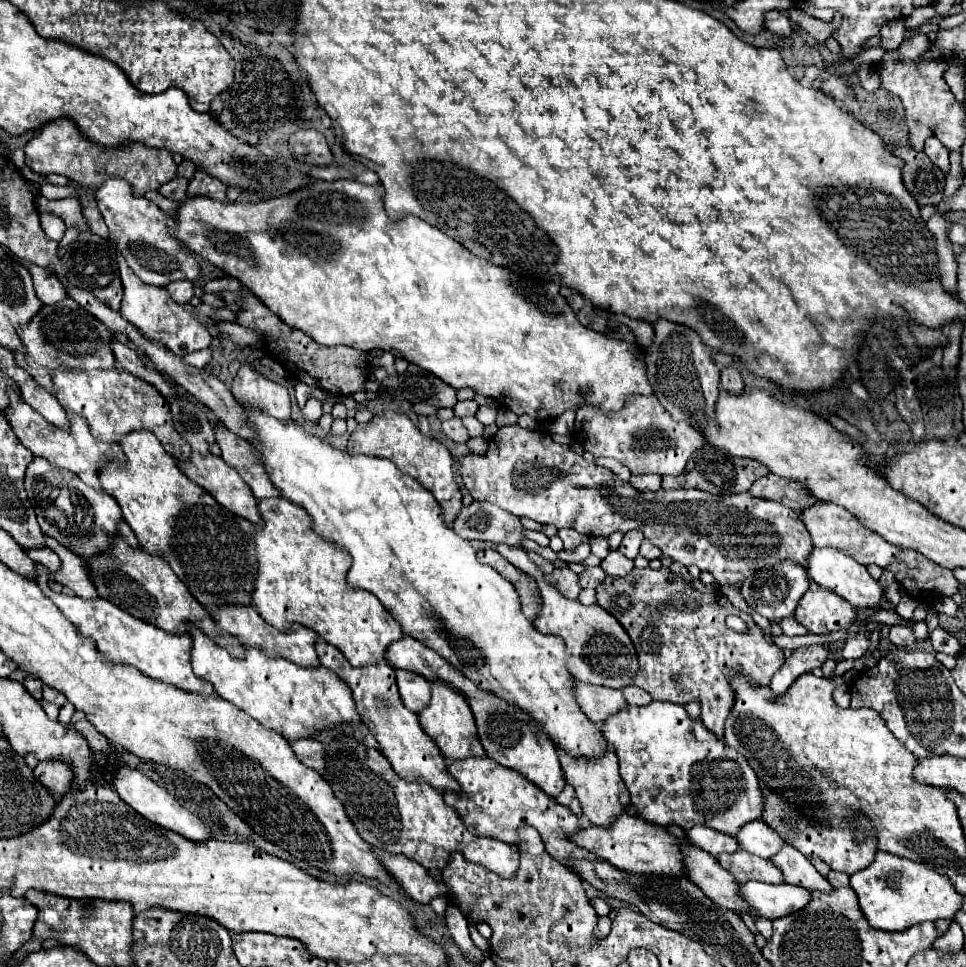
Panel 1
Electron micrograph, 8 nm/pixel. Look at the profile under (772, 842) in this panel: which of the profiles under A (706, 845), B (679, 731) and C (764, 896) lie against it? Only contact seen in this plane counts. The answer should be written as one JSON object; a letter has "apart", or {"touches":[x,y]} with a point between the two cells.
{"A":{"touches":[737,841]},"B":{"touches":[745,823]},"C":"apart"}

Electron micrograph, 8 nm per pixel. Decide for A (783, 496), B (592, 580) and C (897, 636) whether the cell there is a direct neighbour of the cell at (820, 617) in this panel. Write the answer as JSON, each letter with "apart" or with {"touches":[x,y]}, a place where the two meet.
{"A":"apart","B":"apart","C":"apart"}

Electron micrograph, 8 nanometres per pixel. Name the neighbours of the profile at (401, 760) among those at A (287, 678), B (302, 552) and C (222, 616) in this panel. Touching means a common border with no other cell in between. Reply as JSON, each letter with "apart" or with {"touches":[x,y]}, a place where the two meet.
{"A":{"touches":[349,688]},"B":{"touches":[345,656]},"C":{"touches":[315,650]}}

